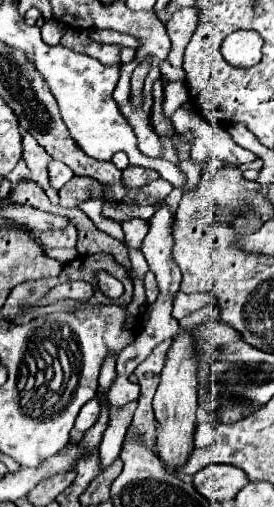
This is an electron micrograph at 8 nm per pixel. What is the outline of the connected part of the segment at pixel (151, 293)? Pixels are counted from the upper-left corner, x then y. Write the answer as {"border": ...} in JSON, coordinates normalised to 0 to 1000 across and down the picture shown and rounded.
{"border":[[[533,536],[533,544],[526,544],[526,572],[533,572],[533,596],[540,600],[577,588],[577,564],[569,564],[555,536]]]}

